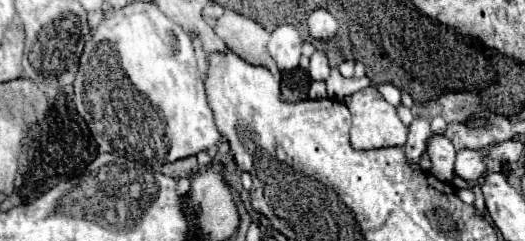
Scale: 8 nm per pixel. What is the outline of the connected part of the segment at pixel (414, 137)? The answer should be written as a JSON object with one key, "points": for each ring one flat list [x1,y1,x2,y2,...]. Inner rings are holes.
{"points":[[417,117,413,121,413,125,409,127,409,139,403,145,403,151,405,151,405,157,407,157,409,165,419,167,419,161,421,161,421,157,425,153,425,147,427,147,429,133,431,133,429,121,423,119,423,117]]}

